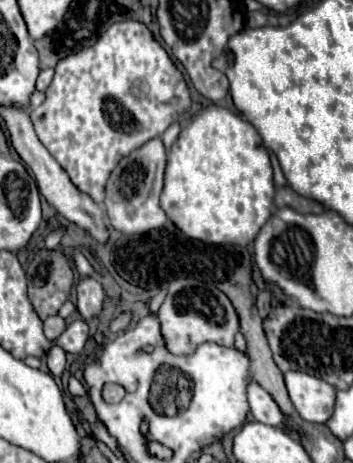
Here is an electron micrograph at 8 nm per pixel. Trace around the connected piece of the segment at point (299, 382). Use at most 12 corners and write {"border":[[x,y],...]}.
{"border":[[300,371],[284,373],[296,411],[310,423],[332,415],[336,389]]}

